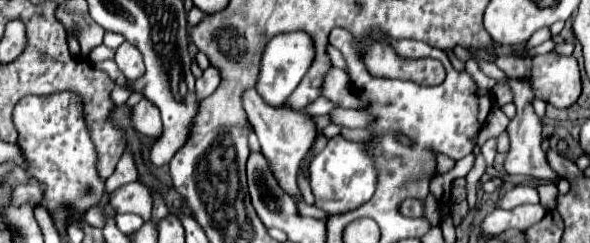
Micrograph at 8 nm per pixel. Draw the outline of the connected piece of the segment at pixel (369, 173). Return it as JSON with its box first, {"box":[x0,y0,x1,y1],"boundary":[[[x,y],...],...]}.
{"box":[310,137,376,215],"boundary":[[[332,137],[326,149],[312,161],[310,187],[314,193],[314,205],[326,211],[328,215],[348,213],[364,205],[376,189],[376,171],[364,151],[364,145],[350,143],[342,137]]]}

